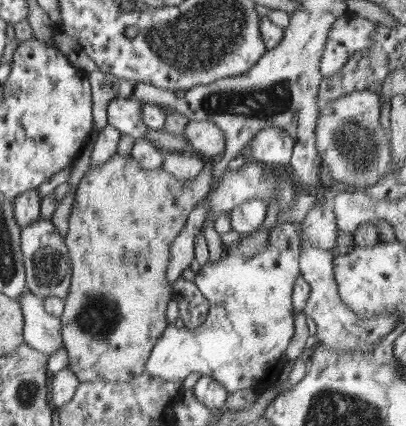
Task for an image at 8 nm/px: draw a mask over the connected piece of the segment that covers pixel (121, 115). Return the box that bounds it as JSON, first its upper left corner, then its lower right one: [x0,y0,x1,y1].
[108,98,150,139]

